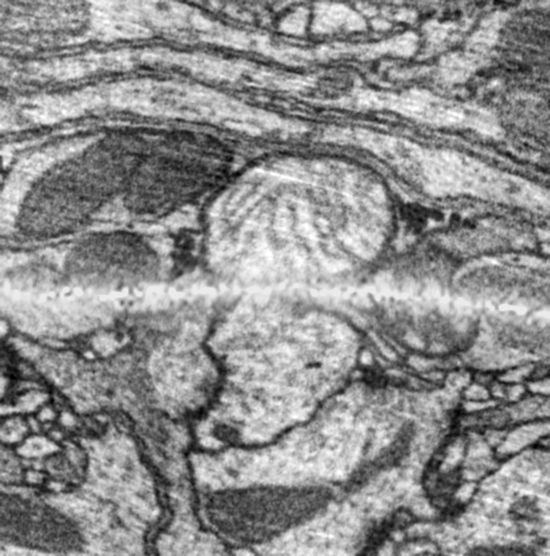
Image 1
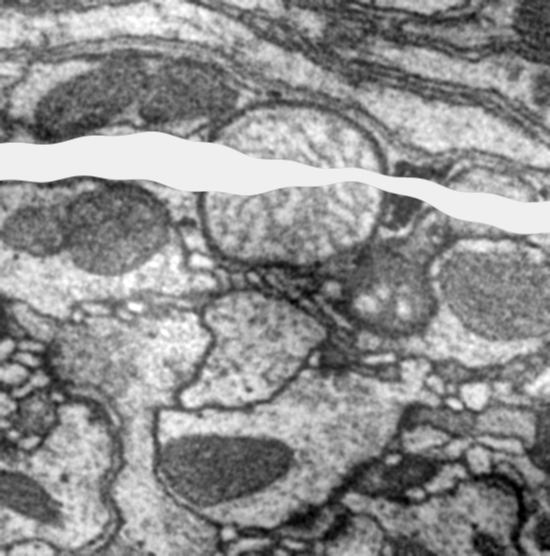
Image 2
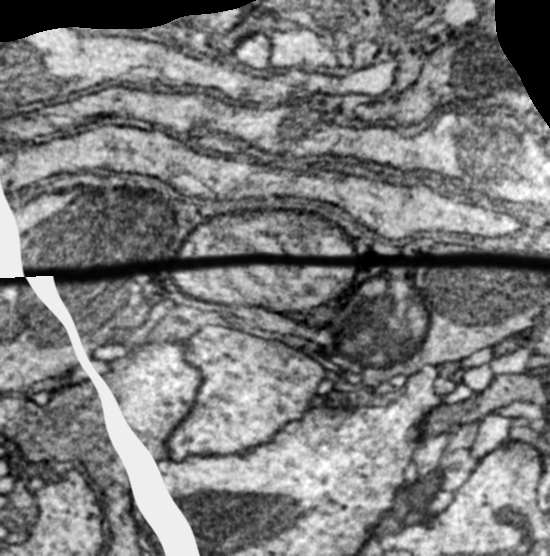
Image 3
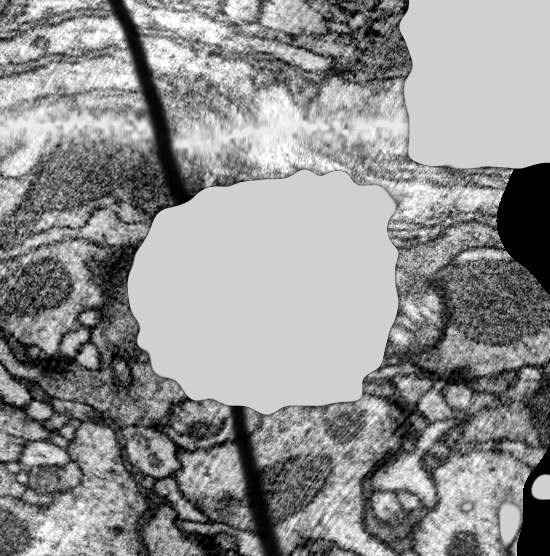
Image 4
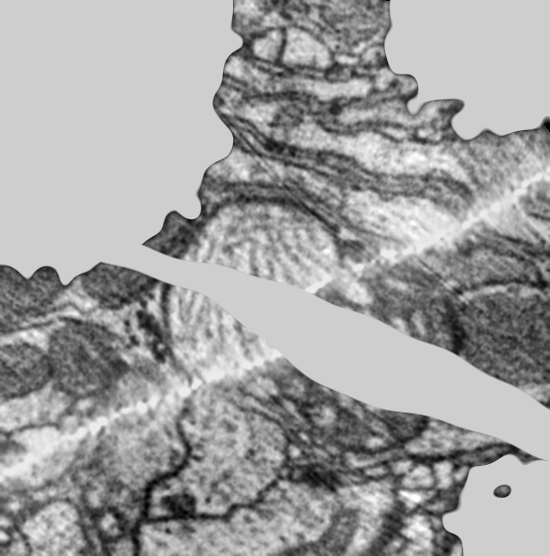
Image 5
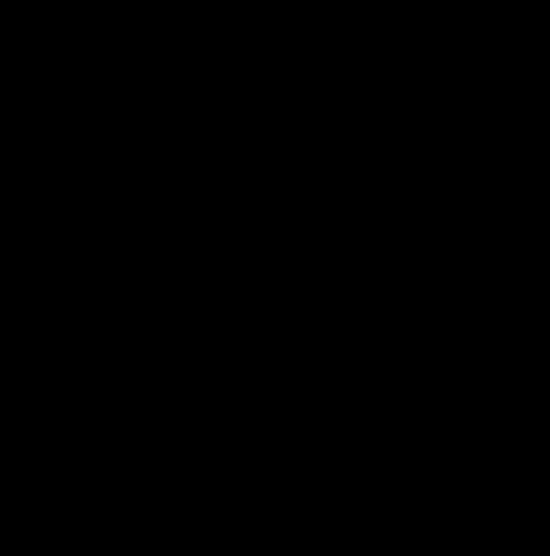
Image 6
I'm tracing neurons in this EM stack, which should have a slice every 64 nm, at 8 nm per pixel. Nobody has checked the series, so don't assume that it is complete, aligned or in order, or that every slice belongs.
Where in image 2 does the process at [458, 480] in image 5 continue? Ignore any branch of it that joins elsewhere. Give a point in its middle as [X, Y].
[476, 395]

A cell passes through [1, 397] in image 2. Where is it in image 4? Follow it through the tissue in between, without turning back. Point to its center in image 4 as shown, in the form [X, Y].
[38, 454]

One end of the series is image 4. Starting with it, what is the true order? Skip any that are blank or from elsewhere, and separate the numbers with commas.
4, 5, 1, 3, 2

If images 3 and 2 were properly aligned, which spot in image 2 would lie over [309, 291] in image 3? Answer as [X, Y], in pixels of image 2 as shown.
[326, 241]

